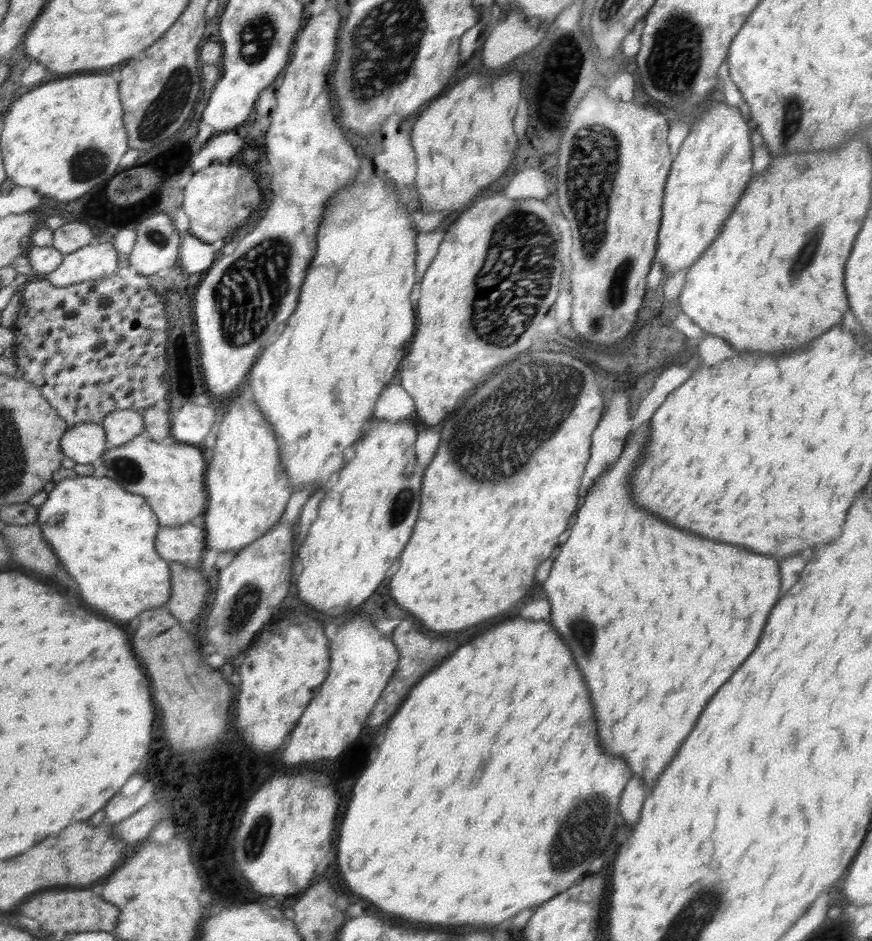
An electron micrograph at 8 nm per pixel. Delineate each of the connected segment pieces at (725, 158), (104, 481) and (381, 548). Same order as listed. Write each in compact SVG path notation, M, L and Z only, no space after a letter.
M714 102L702 112L702 116L696 122L694 122L694 118L690 118L690 120L694 126L690 126L690 132L671 164L664 189L661 225L654 260L660 261L664 265L665 277L674 275L680 269L688 270L714 242L718 233L722 231L722 225L728 219L728 215L732 213L734 205L742 197L753 174L752 143L750 142L753 126L750 126L750 122L744 121L742 111L736 105Z
M91 475L66 478L56 483L48 493L46 501L38 508L36 522L60 564L78 582L82 598L108 616L128 624L146 610L164 608L164 604L170 600L169 561L156 553L154 540L160 524L145 497L131 493L107 477L94 478Z
M373 416L366 427L361 438L353 444L356 457L345 464L331 484L322 490L324 495L316 519L297 554L303 566L298 576L298 598L306 600L304 604L308 608L322 614L328 610L350 612L364 602L376 586L380 586L394 558L407 546L420 514L421 484L425 474L424 468L416 462L415 443L420 424L413 417L391 422Z

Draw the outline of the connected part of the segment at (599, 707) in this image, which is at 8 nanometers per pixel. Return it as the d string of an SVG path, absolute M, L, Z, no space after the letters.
M650 421L644 422L642 427L632 433L629 438L630 443L626 443L626 447L622 449L616 463L610 465L590 485L582 508L576 512L576 523L572 526L566 542L560 546L560 554L554 560L548 578L542 583L542 589L546 591L546 597L550 599L550 620L552 620L554 628L558 628L558 632L562 632L562 638L566 640L566 644L570 644L570 652L574 652L574 662L578 664L578 668L582 668L588 688L592 692L592 702L594 702L594 712L598 716L598 730L600 730L604 753L616 754L616 757L624 756L630 771L632 771L632 776L640 777L646 783L648 790L652 790L652 787L656 785L658 776L678 753L678 749L684 743L686 736L690 734L690 730L694 729L696 720L706 707L704 704L708 704L710 696L734 674L734 670L742 664L742 660L746 660L746 656L750 656L750 652L756 648L762 628L766 626L768 614L778 601L778 592L780 592L780 570L778 570L776 558L772 558L768 554L750 552L742 546L732 548L732 544L728 544L728 542L708 540L708 538L702 538L700 534L688 532L684 528L670 526L656 514L650 514L634 504L630 477L638 468L636 464L642 462L644 448L650 441L650 424Z

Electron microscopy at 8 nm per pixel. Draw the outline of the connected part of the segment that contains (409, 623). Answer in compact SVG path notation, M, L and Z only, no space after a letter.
M406 618L402 620L392 632L392 642L398 649L400 658L398 666L394 670L394 674L390 677L387 686L382 691L380 698L376 701L376 705L369 714L368 726L378 726L382 722L386 722L388 718L392 718L392 714L398 710L398 706L402 704L402 700L406 698L408 690L413 688L420 678L425 677L431 670L442 662L442 658L448 654L450 648L450 640L448 638L432 638L428 636L416 618Z

